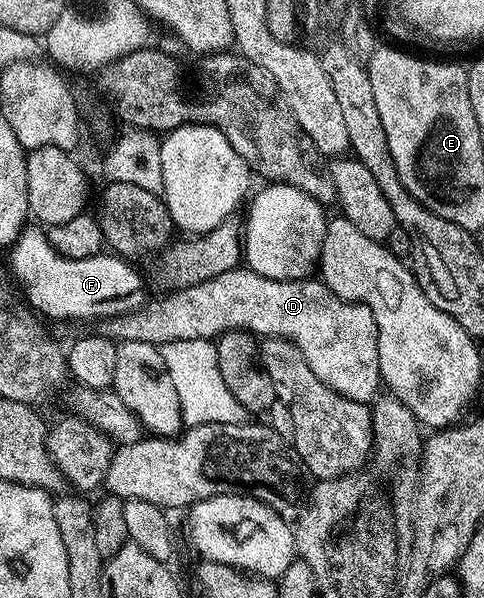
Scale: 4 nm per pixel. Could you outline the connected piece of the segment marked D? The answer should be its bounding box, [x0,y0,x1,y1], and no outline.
[99,264,382,404]

